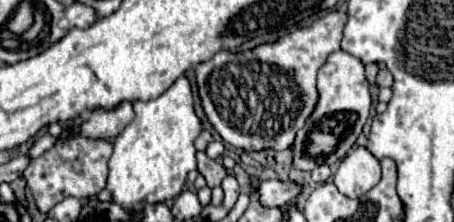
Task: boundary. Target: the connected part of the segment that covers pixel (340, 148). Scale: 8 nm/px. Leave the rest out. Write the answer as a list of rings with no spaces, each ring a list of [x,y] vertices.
[[[343,49],[331,53],[325,65],[319,69],[317,89],[319,89],[317,109],[307,119],[305,127],[297,131],[293,143],[293,163],[297,169],[303,171],[313,171],[321,163],[333,165],[335,161],[343,159],[347,151],[355,145],[365,121],[369,119],[371,109],[371,93],[369,83],[365,79],[365,65],[361,63],[361,59],[347,55],[347,51]]]

